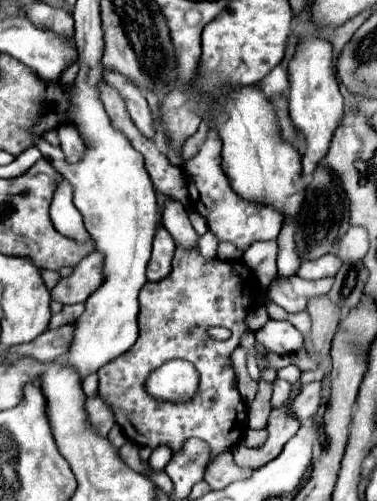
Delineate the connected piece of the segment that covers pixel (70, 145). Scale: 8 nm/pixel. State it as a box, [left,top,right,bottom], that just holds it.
[57,124,83,164]

